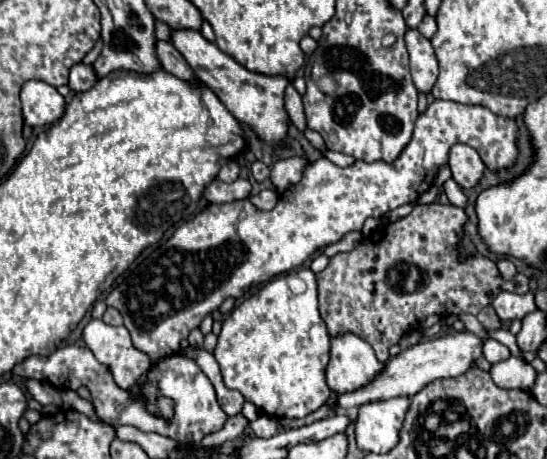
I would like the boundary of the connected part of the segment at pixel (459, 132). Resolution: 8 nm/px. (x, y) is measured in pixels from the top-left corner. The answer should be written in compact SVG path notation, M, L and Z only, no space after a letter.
M434 100L426 112L418 116L410 144L394 162L388 164L378 160L368 164L356 160L352 166L340 168L330 160L320 158L306 166L302 180L296 186L290 186L272 210L256 208L250 198L208 206L196 218L184 222L172 234L172 238L154 248L146 258L138 258L136 264L132 264L130 274L106 296L104 302L122 314L124 326L130 330L134 346L148 352L152 362L172 356L180 348L180 340L188 338L188 332L198 328L206 314L216 312L228 296L240 298L250 286L264 284L284 272L300 268L304 260L308 260L316 250L340 242L348 232L360 232L366 218L370 216L382 218L386 212L398 206L418 202L420 194L424 194L434 184L440 166L448 164L448 152L458 142L472 146L482 156L490 172L508 170L514 168L518 158L518 124L514 118L492 114L488 108Z

